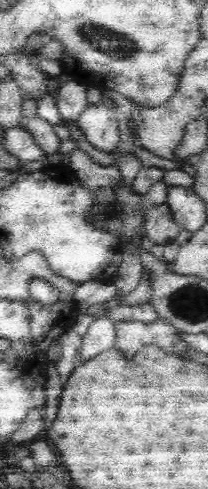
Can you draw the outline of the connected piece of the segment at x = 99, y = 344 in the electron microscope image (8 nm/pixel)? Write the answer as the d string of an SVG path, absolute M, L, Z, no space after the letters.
M107 315L94 320L86 333L82 336L81 352L77 356L76 368L83 365L91 356L97 356L99 352L105 352L114 346L116 332L114 321Z

